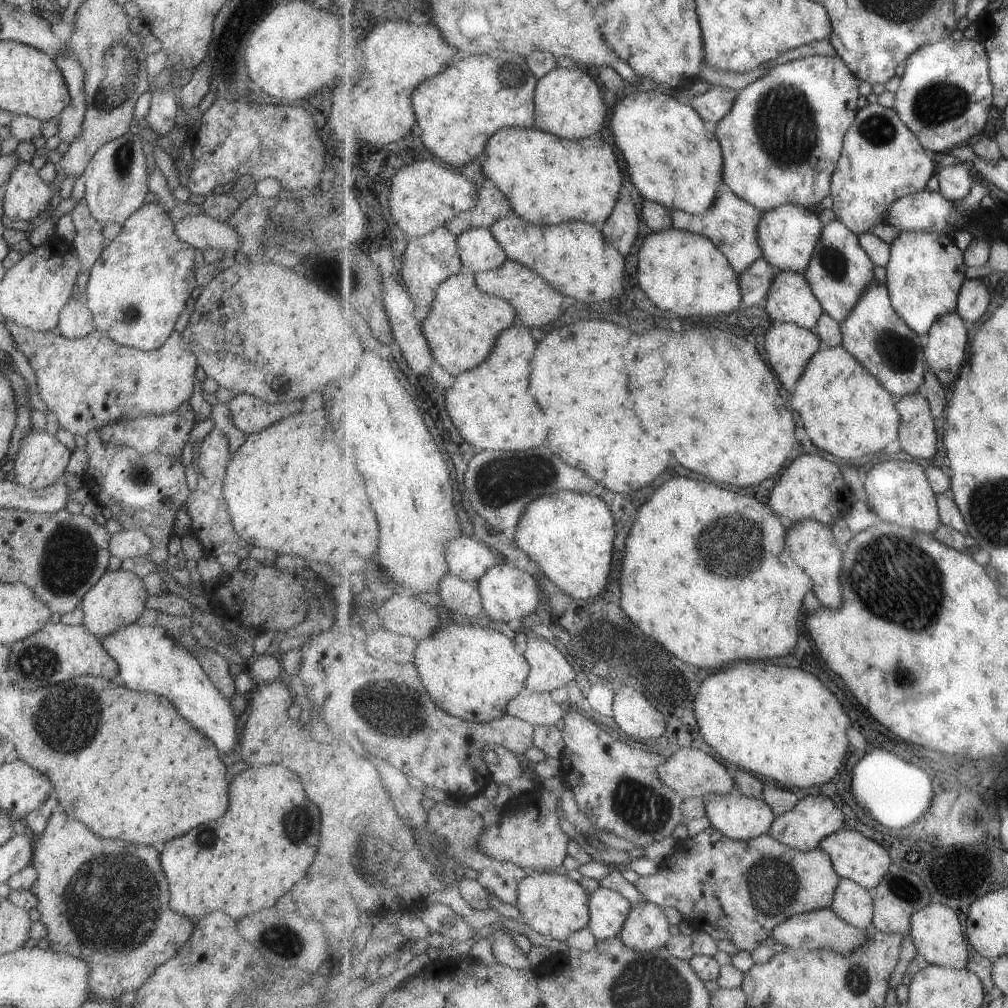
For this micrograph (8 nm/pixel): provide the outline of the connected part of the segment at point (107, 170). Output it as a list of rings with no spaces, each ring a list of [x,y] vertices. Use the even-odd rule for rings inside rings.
[[[128,131],[120,138],[112,139],[96,151],[83,172],[87,206],[100,224],[116,222],[123,225],[130,215],[144,204],[148,194],[146,156],[139,135]]]

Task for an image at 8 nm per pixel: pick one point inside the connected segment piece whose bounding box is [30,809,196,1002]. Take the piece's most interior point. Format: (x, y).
(106, 901)

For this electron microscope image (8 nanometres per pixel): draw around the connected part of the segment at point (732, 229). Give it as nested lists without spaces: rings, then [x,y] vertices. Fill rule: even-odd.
[[[728,184],[721,186],[720,196],[708,214],[700,216],[684,212],[684,210],[676,210],[673,212],[673,217],[675,228],[704,234],[711,238],[716,246],[728,255],[739,275],[744,274],[750,266],[754,266],[758,260],[765,257],[764,248],[760,244],[760,222],[764,218],[764,211],[750,204],[745,198],[738,196]]]

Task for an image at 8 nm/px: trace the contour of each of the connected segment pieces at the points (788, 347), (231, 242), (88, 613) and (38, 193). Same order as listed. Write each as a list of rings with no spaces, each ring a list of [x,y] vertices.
[[[773,323],[766,332],[767,361],[790,394],[796,392],[806,368],[824,347],[820,335],[796,323]]]
[[[206,213],[184,216],[180,222],[174,222],[176,236],[198,250],[220,250],[225,256],[231,256],[240,249],[240,236],[226,221],[216,220]]]
[[[122,568],[114,571],[106,571],[104,576],[86,592],[81,600],[84,610],[83,625],[99,639],[134,624],[140,618],[140,614],[147,607],[146,600],[149,594],[143,583],[143,578],[136,573]]]
[[[20,159],[6,185],[3,200],[5,215],[12,221],[31,221],[50,206],[55,190],[52,184],[42,180],[31,162]]]

